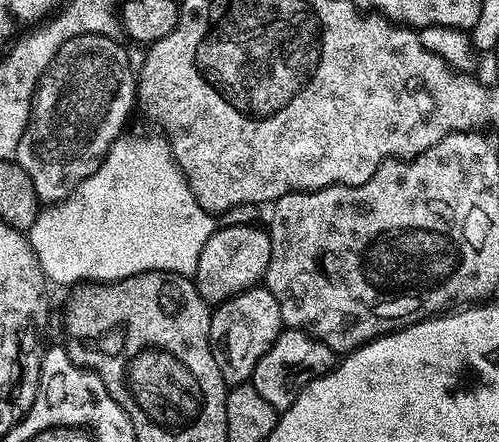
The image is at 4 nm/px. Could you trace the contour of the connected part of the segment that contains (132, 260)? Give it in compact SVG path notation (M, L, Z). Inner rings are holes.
M126 134L115 140L114 145L110 147L110 152L102 159L101 166L94 173L88 178L84 178L84 182L80 182L80 186L72 189L63 200L51 203L39 211L35 224L28 231L28 239L40 262L42 273L51 285L70 284L69 286L77 286L83 282L123 280L141 272L175 272L177 276L193 277L196 262L200 258L200 250L204 250L204 242L208 242L208 238L212 238L212 234L216 231L215 217L211 213L205 212L200 206L200 202L196 202L190 184L186 181L186 175L178 167L169 143L161 135L158 136L136 137Z

